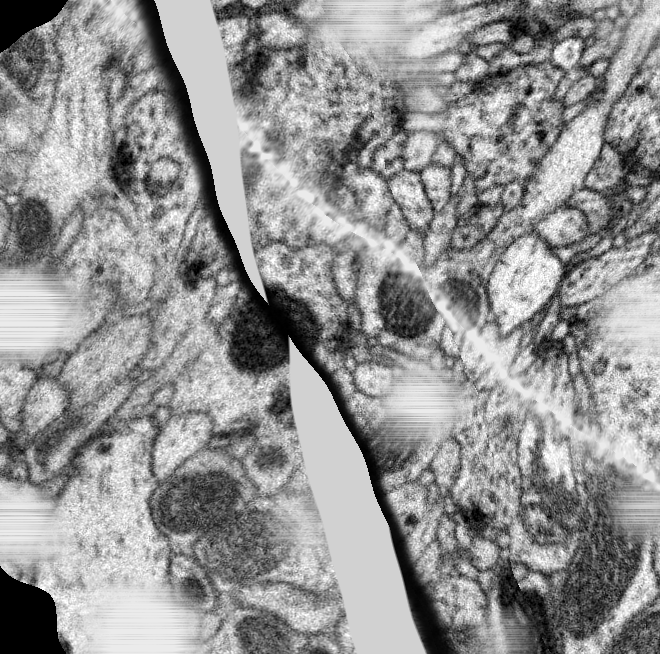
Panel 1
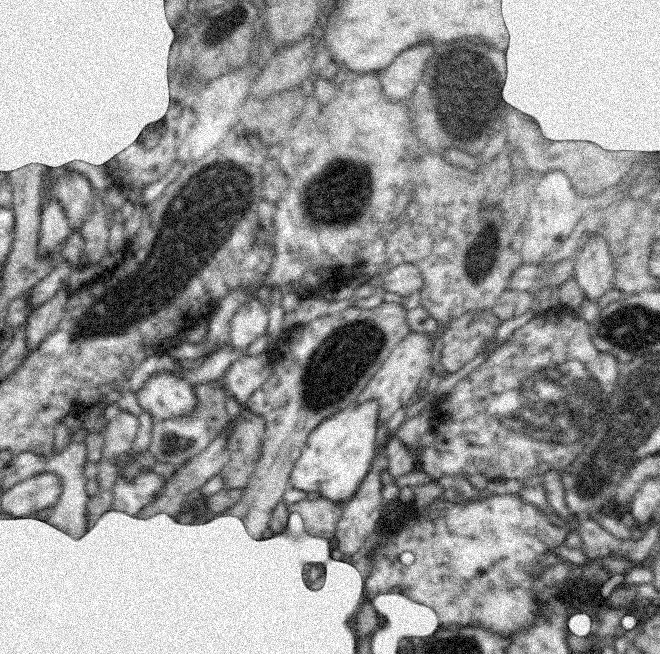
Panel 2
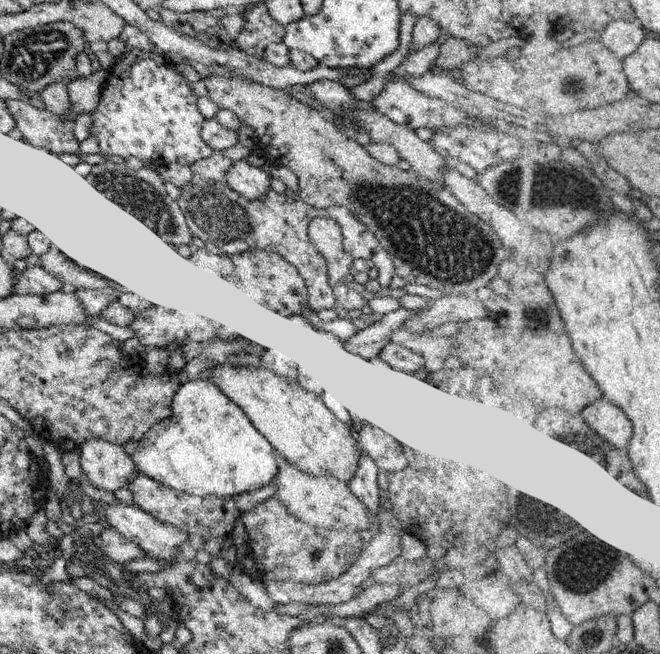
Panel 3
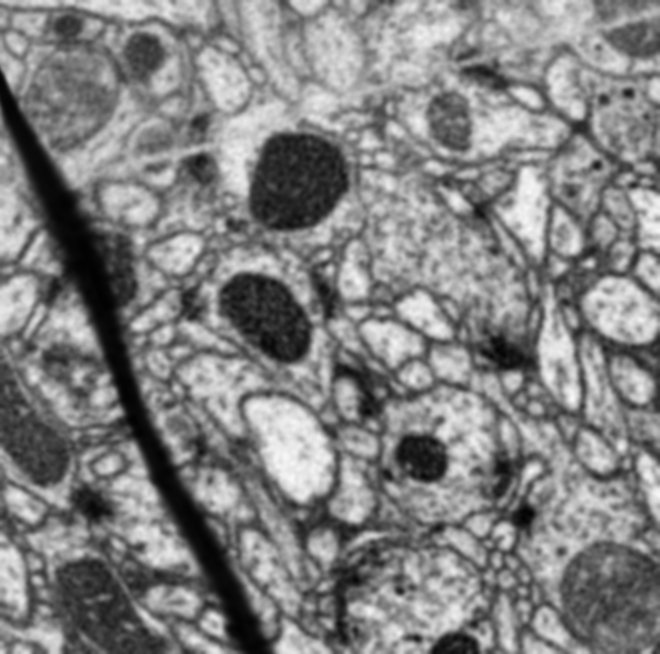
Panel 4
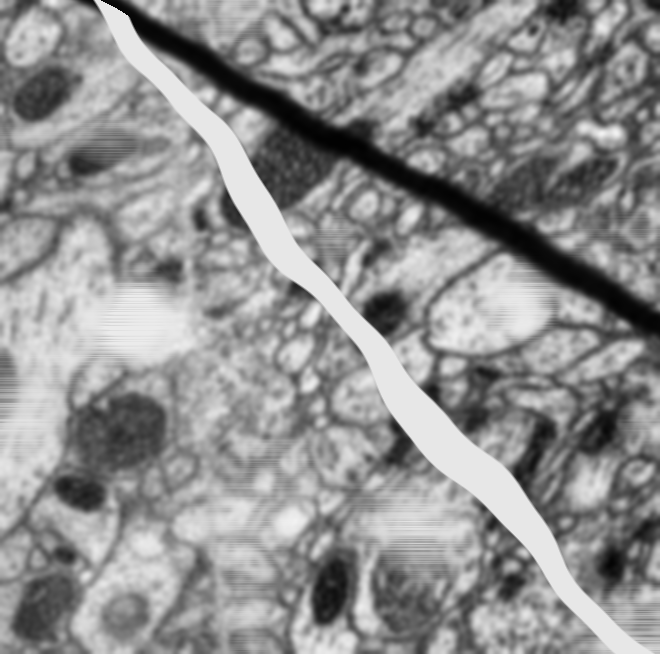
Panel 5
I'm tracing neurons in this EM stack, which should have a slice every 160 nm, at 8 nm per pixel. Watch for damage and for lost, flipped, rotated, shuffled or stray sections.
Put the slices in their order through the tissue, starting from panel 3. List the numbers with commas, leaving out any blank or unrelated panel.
3, 5, 2, 1, 4

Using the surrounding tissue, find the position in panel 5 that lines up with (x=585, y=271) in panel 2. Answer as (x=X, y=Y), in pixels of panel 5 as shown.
(x=278, y=569)

